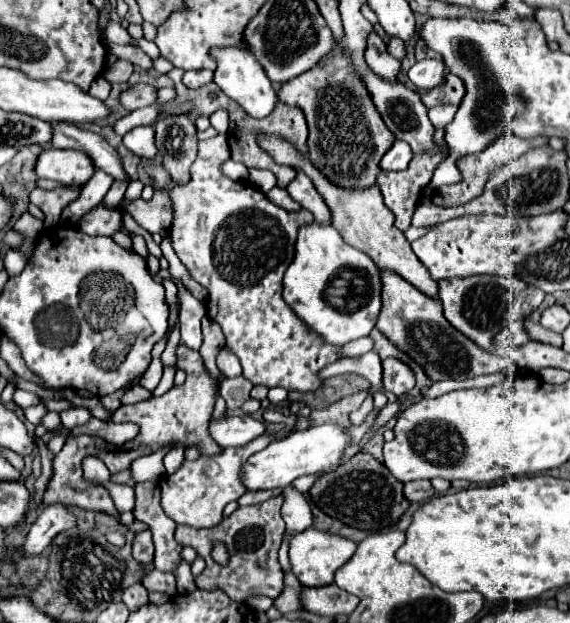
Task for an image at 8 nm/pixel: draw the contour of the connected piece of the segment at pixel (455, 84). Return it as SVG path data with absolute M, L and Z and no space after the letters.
M449 73L449 79L445 83L441 83L439 87L431 89L425 97L423 97L423 103L425 107L433 107L437 103L453 103L453 105L459 105L461 99L465 95L465 83L457 77L457 75L451 75Z

